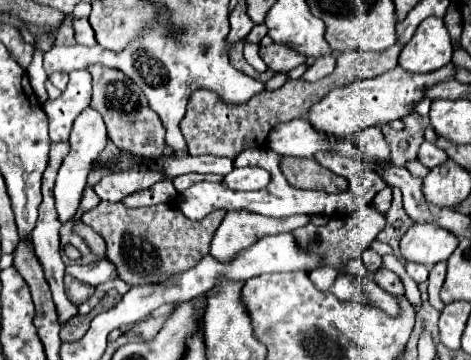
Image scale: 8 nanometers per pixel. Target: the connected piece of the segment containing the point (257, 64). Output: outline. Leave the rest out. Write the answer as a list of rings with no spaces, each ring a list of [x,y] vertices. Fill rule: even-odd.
[[[244,44],[244,58],[258,70],[258,72],[268,72],[268,66],[262,62],[262,58],[258,56],[258,46],[256,44]]]

